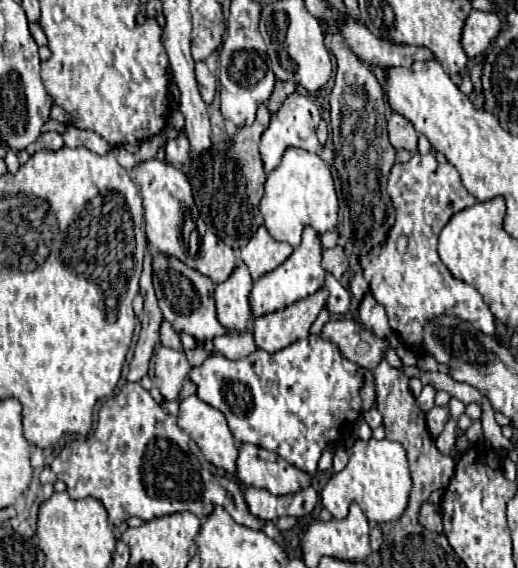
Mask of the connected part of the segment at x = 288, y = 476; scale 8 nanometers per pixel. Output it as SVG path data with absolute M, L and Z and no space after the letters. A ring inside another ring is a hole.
M240 445L238 457L238 481L246 487L254 485L270 491L272 495L294 495L312 485L312 477L290 465L276 453L268 449L258 449L256 445Z

